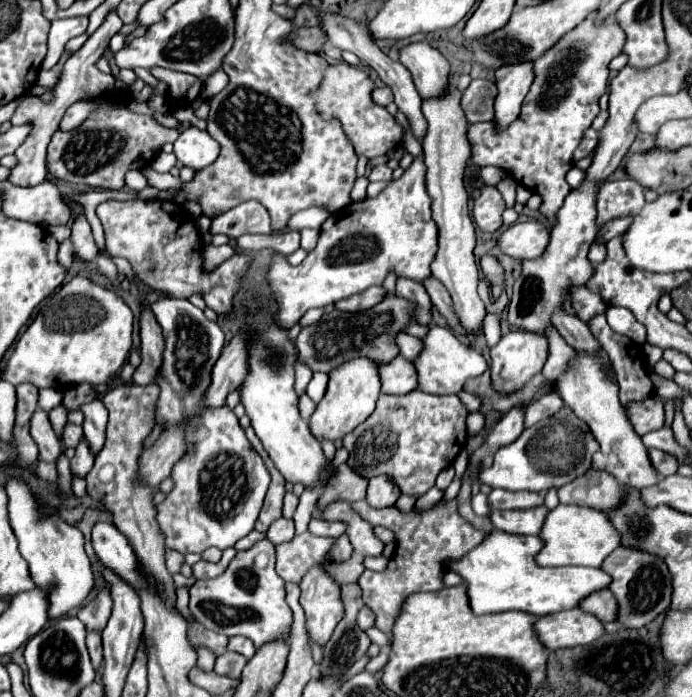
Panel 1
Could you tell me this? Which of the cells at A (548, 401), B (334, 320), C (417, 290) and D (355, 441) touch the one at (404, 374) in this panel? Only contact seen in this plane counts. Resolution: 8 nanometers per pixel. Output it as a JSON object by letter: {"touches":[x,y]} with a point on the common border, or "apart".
{"A":"apart","B":{"touches":[390,361]},"C":"apart","D":{"touches":[398,394]}}

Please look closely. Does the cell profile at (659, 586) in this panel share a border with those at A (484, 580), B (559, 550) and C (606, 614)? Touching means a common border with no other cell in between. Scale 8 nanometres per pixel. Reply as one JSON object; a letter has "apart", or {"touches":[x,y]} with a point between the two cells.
{"A":{"touches":[608,576]},"B":{"touches":[608,555]},"C":{"touches":[616,602]}}

